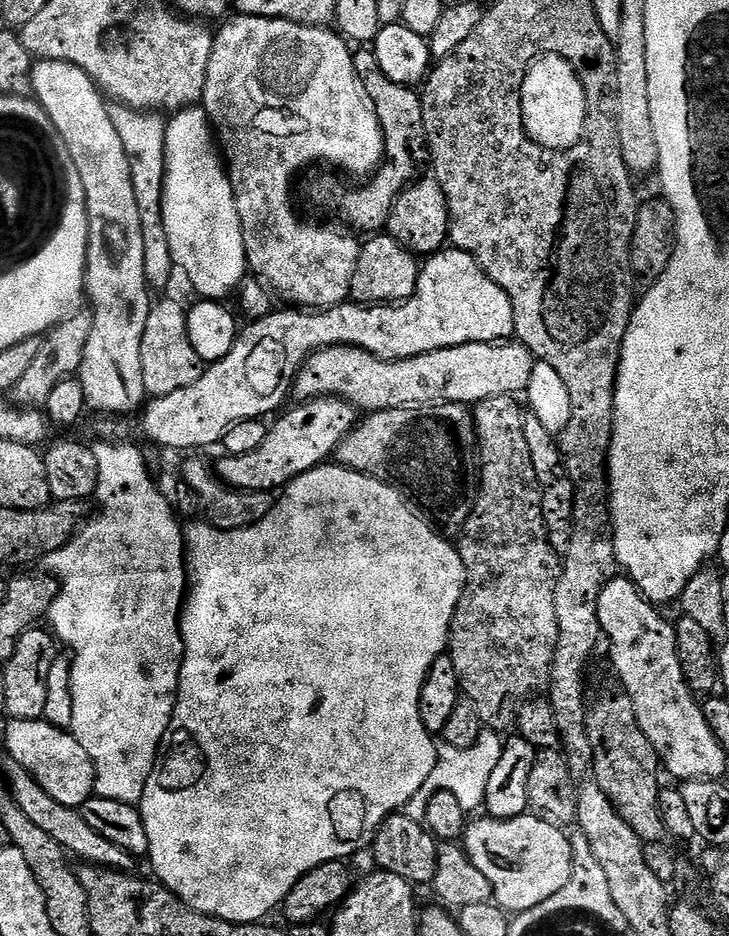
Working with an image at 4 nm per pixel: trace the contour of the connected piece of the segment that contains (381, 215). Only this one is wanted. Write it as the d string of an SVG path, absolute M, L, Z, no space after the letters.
M357 51L353 55L352 61L358 78L362 78L362 86L366 86L366 94L370 94L370 102L374 102L378 122L384 131L383 163L367 181L369 184L365 188L355 188L354 185L339 180L339 178L344 178L332 170L324 170L328 172L320 173L312 172L313 170L305 171L298 180L298 200L299 203L300 200L304 204L312 203L314 211L341 220L341 222L336 222L357 233L376 234L387 229L388 219L394 210L394 202L403 194L405 188L421 175L420 168L416 163L423 156L425 159L426 156L424 111L420 101L421 93L415 87L390 82L390 78L386 78L386 74L382 74L376 61L375 51Z

